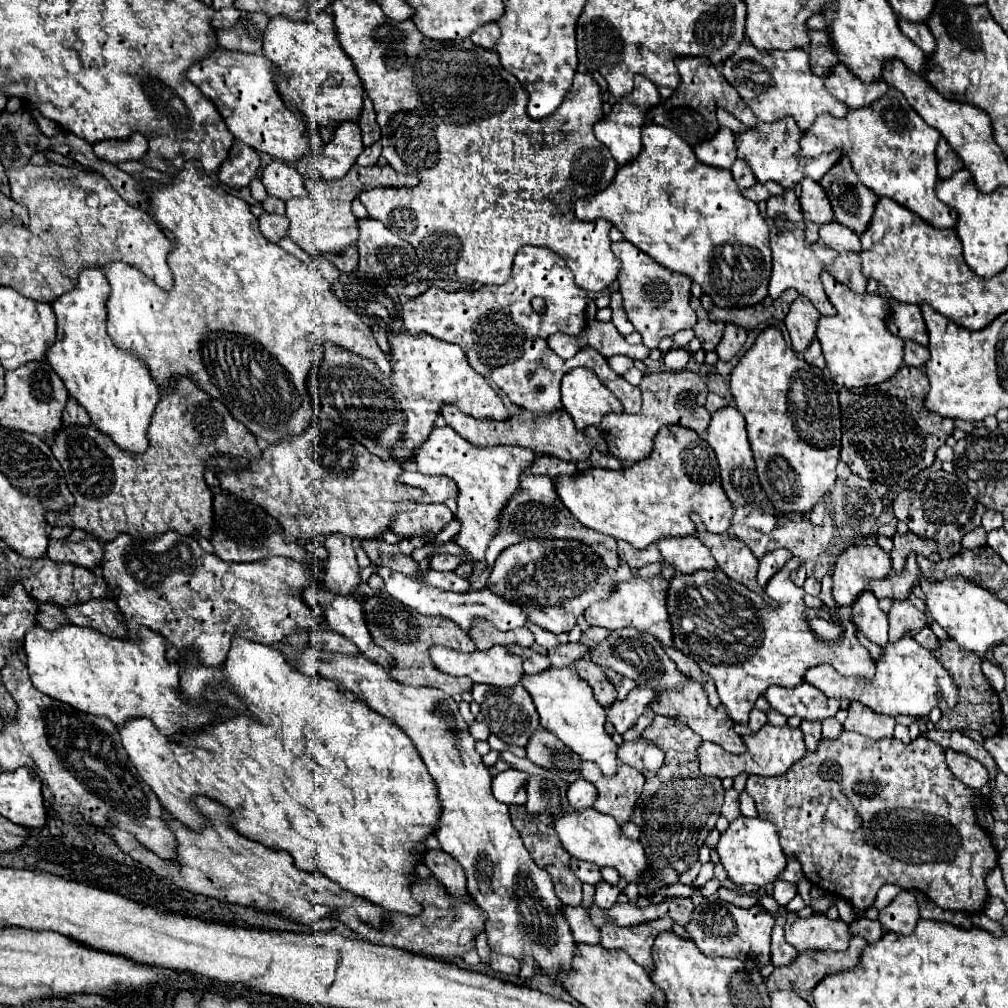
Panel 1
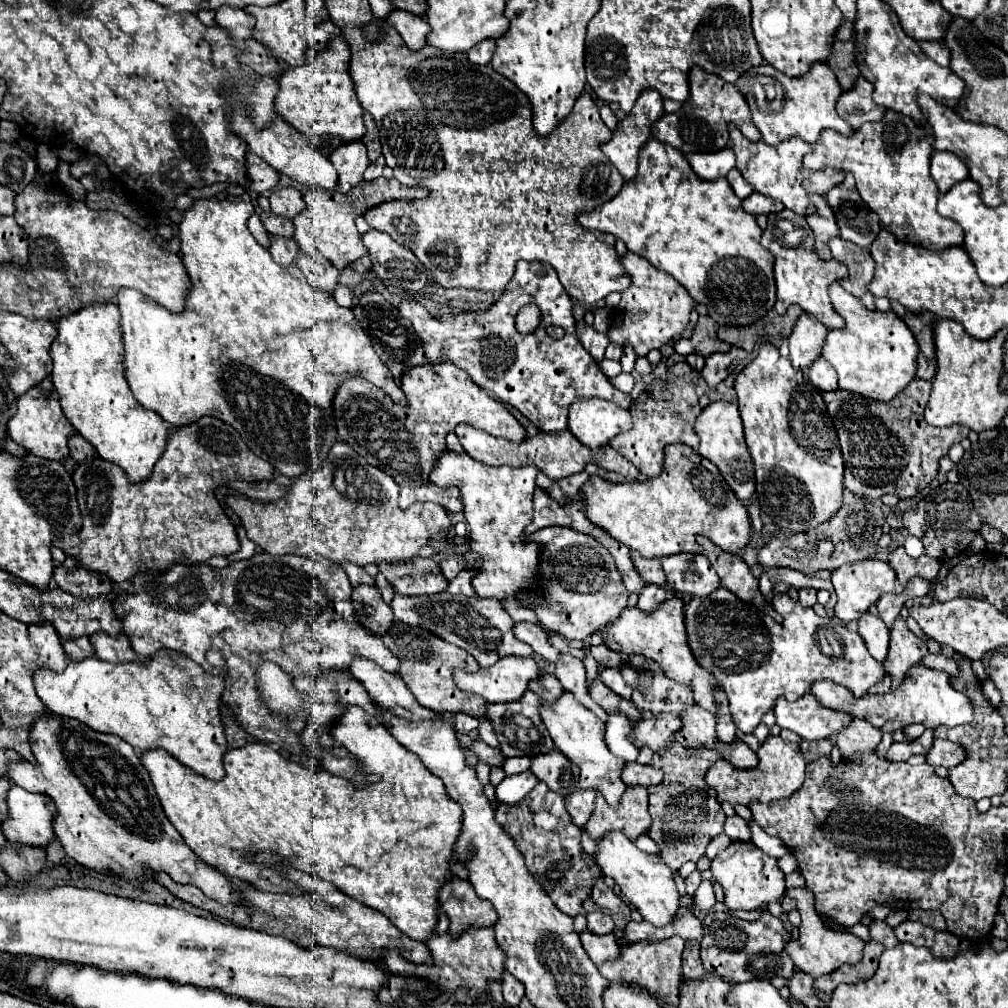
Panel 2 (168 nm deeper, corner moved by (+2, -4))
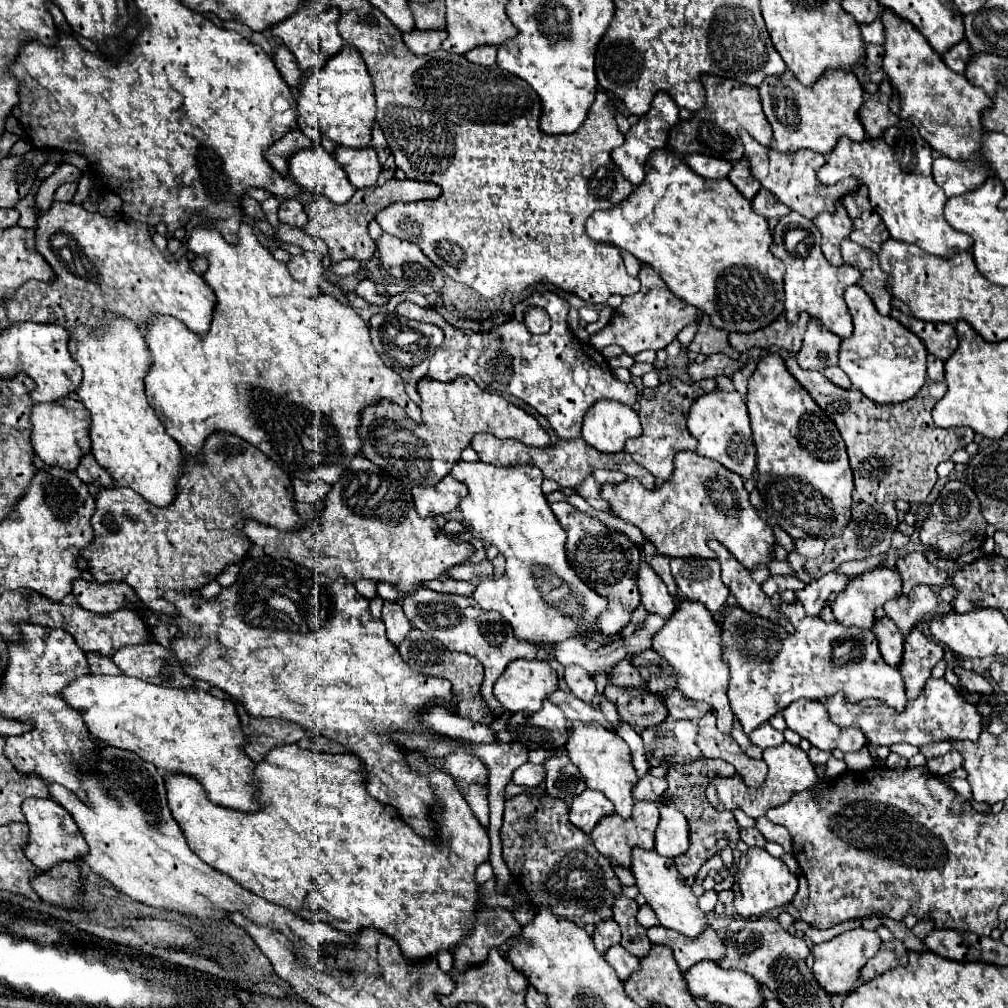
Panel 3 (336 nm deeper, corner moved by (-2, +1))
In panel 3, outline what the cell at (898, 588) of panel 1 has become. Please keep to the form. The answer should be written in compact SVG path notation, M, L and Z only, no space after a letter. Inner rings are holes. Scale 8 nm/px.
M924 584L914 586L908 596L900 596L896 600L890 600L884 604L886 616L896 622L900 632L908 636L918 622L922 622L924 616L934 614L938 604L938 596L932 588L926 588Z

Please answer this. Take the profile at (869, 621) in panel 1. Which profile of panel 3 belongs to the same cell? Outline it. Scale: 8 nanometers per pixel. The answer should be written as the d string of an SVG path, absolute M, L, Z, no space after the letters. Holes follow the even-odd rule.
M882 618L874 624L874 632L880 642L880 652L886 664L898 668L904 652L904 636L898 632L898 626L890 618Z

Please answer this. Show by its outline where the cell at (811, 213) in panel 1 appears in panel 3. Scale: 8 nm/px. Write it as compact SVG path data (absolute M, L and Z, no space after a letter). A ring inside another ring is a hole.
M838 202L836 212L822 212L814 218L814 224L822 232L822 254L832 266L842 266L844 260L840 256L840 242L850 236L852 232L852 220L846 212L846 208Z

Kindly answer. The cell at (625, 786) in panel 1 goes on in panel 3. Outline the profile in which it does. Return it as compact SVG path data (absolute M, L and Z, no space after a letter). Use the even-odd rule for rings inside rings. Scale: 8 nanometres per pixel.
M636 802L636 804L634 804L632 818L628 818L628 820L622 820L618 814L602 818L602 820L596 824L594 832L590 834L592 840L594 840L596 850L598 850L602 856L606 856L610 862L616 862L618 866L630 868L630 848L638 846L638 848L654 850L654 832L656 832L656 828L658 828L658 820L660 820L658 806L660 806L658 802Z

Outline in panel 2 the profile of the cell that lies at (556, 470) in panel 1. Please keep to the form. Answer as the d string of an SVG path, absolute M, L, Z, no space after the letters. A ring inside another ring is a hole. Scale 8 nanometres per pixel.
M542 471L536 477L536 485L544 491L550 493L550 497L554 497L556 501L580 501L580 487L588 481L588 473L576 473L574 477L564 477L562 481L550 481L550 477L546 477Z

